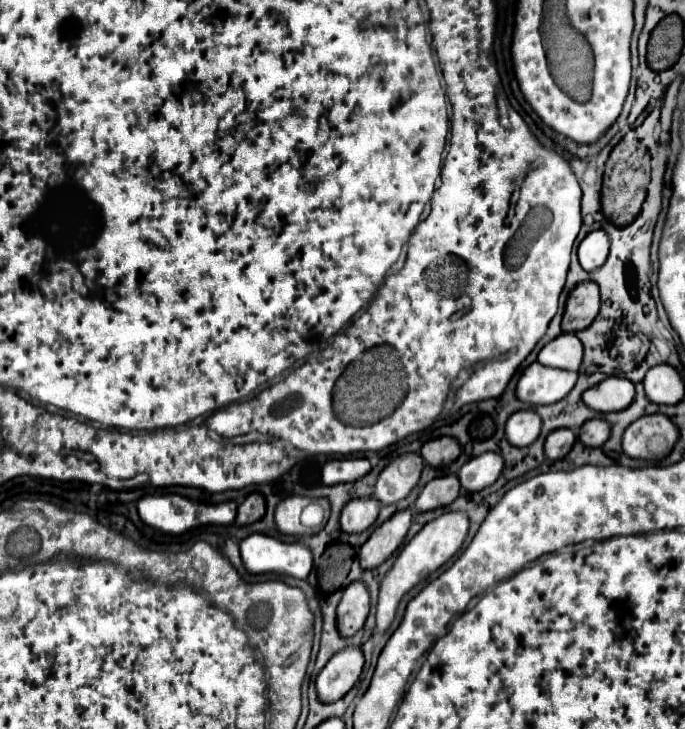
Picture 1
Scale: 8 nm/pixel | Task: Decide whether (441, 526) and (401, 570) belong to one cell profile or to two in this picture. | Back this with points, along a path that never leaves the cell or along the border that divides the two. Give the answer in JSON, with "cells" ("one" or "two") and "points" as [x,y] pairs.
{"cells":"one","points":[[425,553]]}

